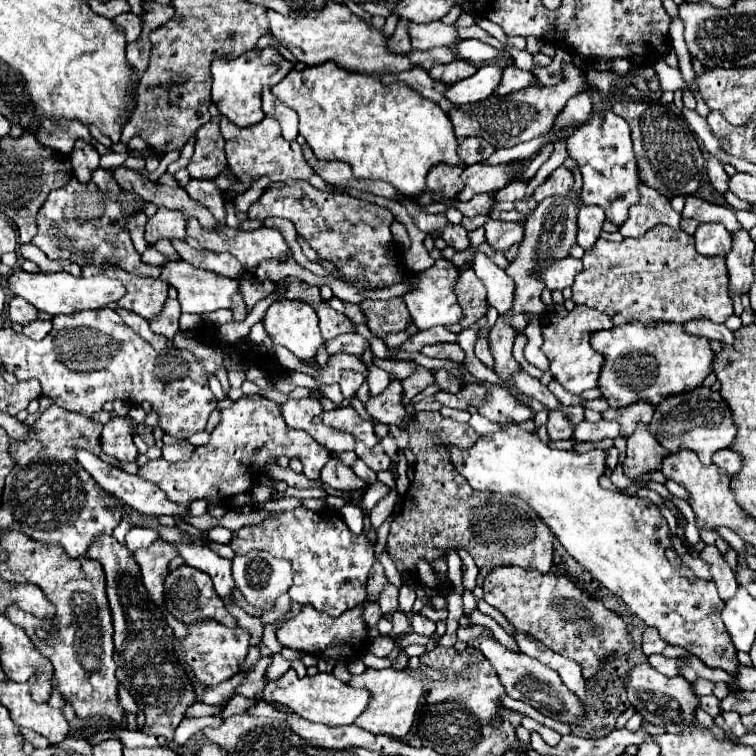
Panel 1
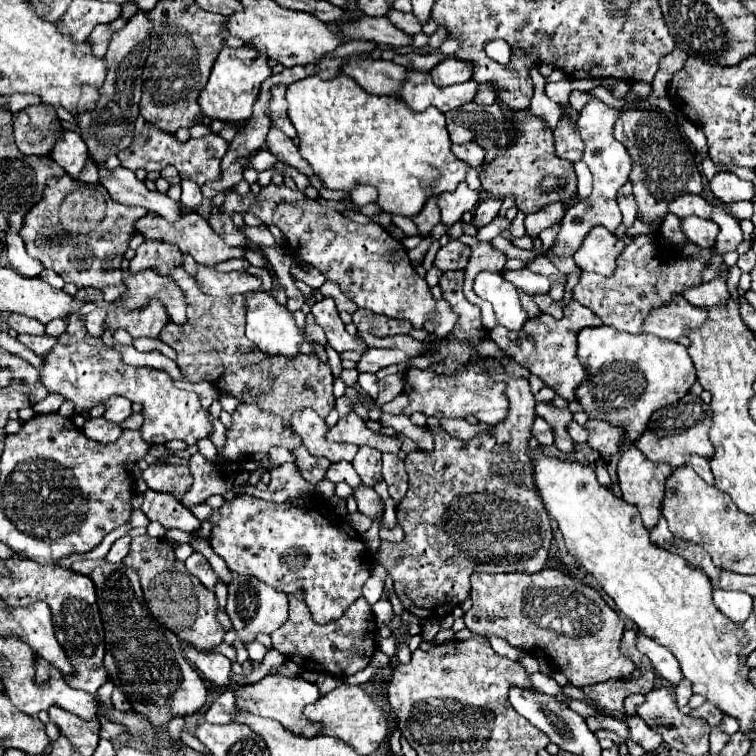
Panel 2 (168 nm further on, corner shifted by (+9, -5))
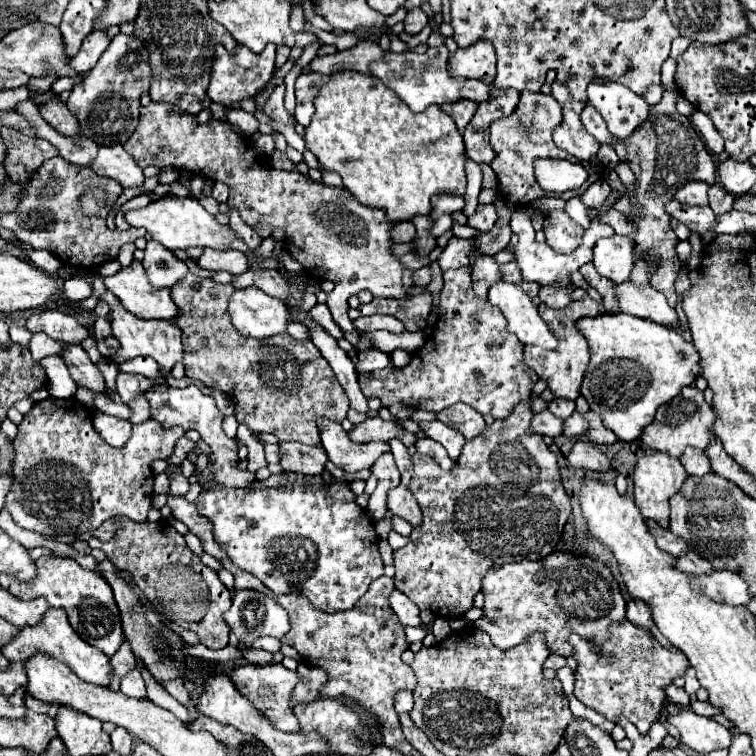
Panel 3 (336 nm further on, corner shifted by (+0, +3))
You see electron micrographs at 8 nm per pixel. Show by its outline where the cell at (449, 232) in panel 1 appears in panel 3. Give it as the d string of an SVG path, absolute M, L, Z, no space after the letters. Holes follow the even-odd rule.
M453 237L449 241L449 245L443 249L443 253L439 255L439 265L443 271L447 269L459 269L463 265L471 265L469 255L477 251L477 245L471 239L461 239L461 237Z

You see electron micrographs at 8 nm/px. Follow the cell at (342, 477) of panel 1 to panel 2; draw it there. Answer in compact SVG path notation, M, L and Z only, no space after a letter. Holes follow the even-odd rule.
M360 485L360 487L354 491L354 497L358 499L358 509L360 509L360 513L364 513L364 515L370 517L370 519L382 517L382 513L384 513L384 503L382 503L380 495L378 495L374 489L366 489L366 487Z

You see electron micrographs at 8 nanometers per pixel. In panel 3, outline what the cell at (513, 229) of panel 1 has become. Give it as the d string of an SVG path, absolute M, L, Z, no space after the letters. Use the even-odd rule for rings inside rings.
M481 255L475 259L473 267L471 267L471 279L473 279L473 289L475 293L485 299L487 297L487 289L499 279L499 263L495 261L493 255Z

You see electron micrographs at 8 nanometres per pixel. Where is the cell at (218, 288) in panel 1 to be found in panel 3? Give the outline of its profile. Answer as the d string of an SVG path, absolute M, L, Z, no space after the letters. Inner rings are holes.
M133 261L129 267L123 267L111 277L101 273L83 273L83 279L89 285L93 285L95 279L101 279L105 287L123 303L123 307L139 319L173 319L179 313L171 293L165 287L163 291L155 291L155 287L151 287L141 261Z

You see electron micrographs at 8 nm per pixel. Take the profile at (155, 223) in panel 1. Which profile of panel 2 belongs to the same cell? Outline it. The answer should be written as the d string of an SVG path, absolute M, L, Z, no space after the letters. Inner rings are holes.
M144 241L136 249L134 259L130 259L132 273L152 269L160 275L168 275L174 267L182 267L182 253L162 241Z

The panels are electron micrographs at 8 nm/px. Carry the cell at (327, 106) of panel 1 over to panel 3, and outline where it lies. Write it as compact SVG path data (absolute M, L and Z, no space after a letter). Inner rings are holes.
M357 71L331 73L329 81L315 97L315 115L305 129L307 149L317 157L325 171L341 175L343 185L363 205L381 207L387 219L407 221L415 215L429 215L431 197L435 193L465 193L465 147L455 121L437 105L427 107L423 113L413 113L381 79Z

